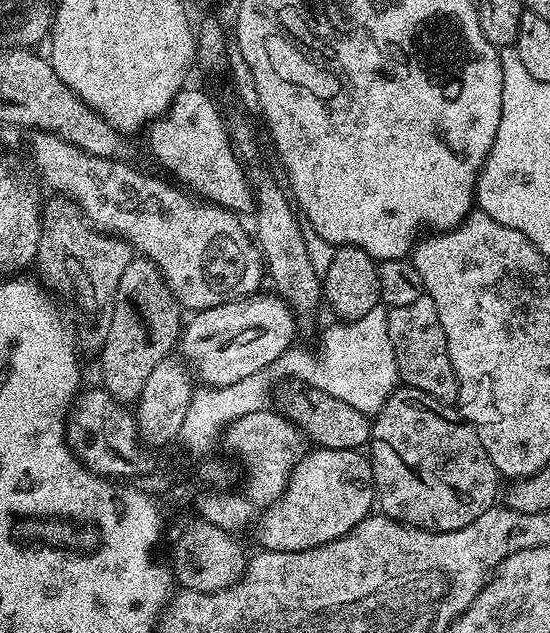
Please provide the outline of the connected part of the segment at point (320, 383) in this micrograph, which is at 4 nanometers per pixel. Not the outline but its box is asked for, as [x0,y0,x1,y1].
[278,306,400,414]

